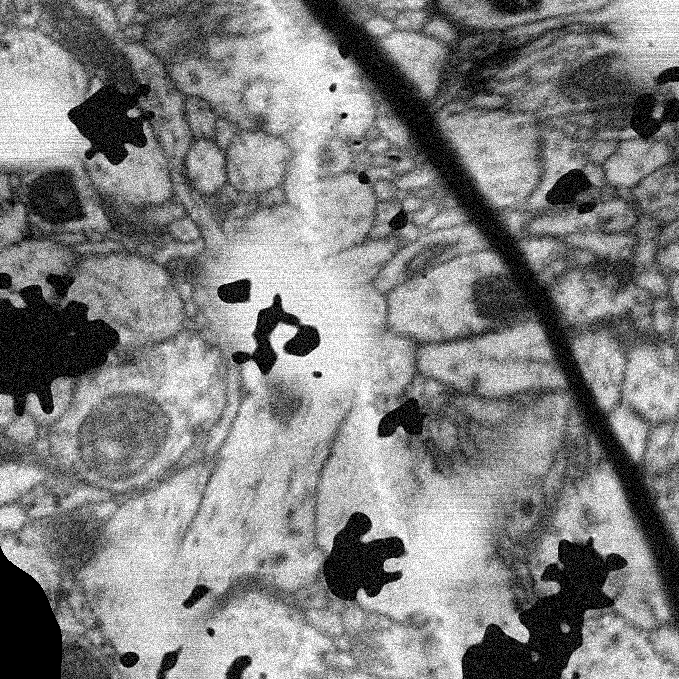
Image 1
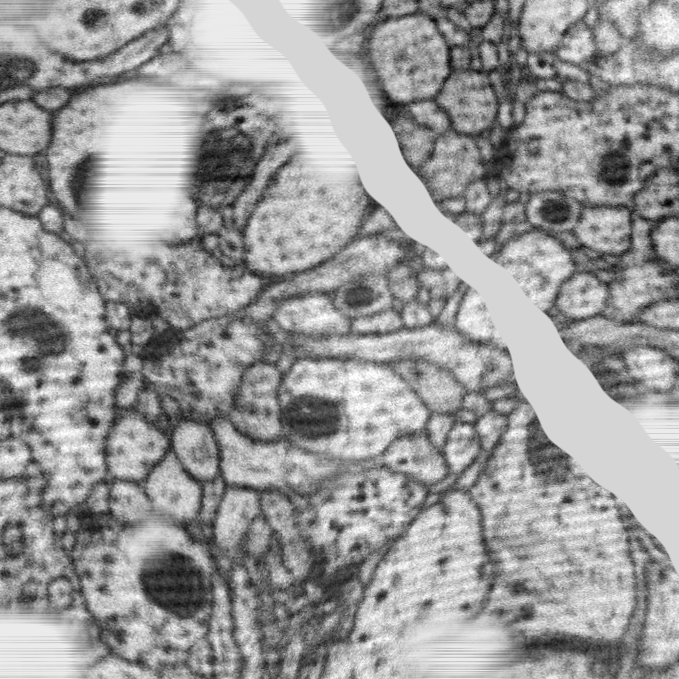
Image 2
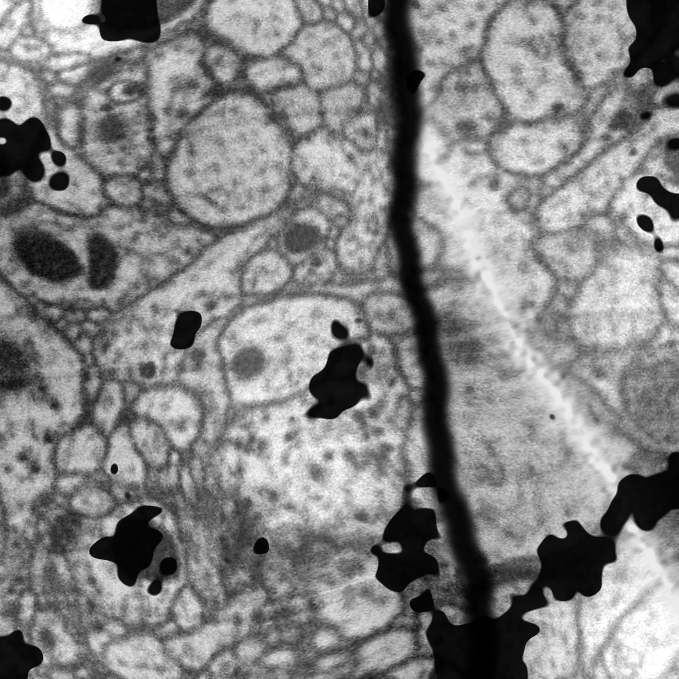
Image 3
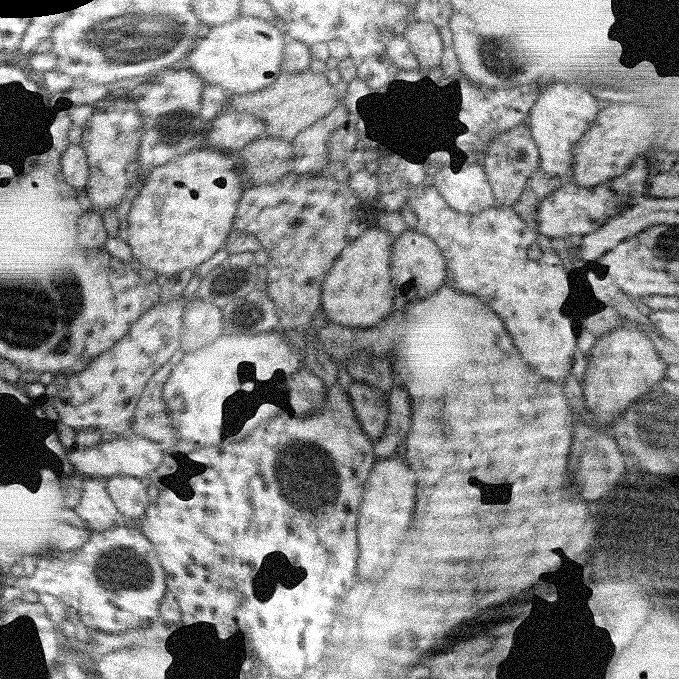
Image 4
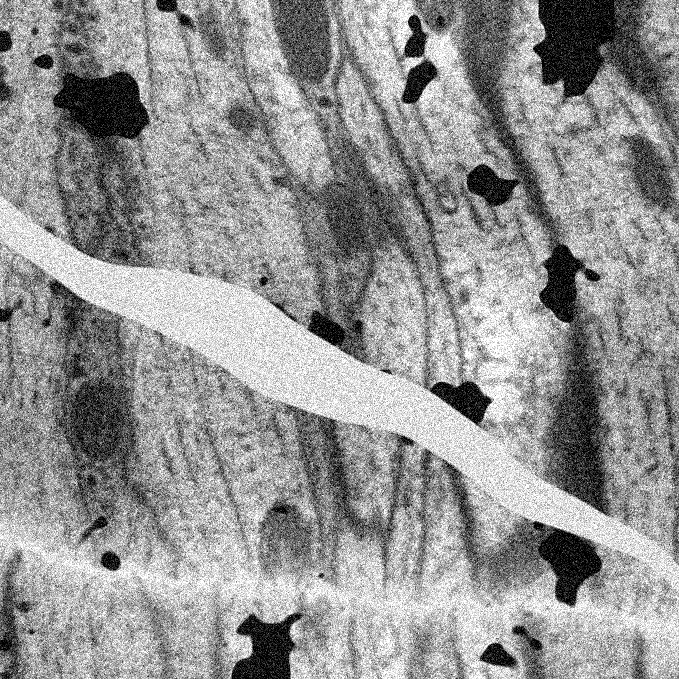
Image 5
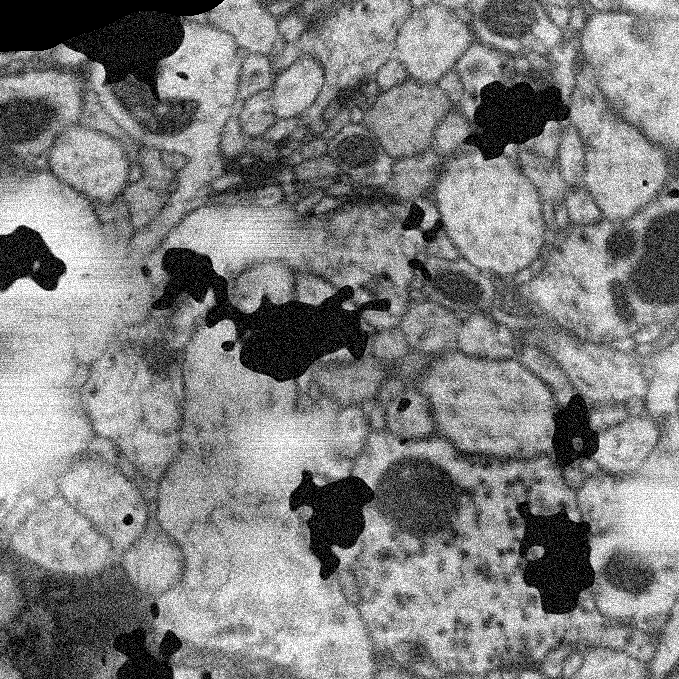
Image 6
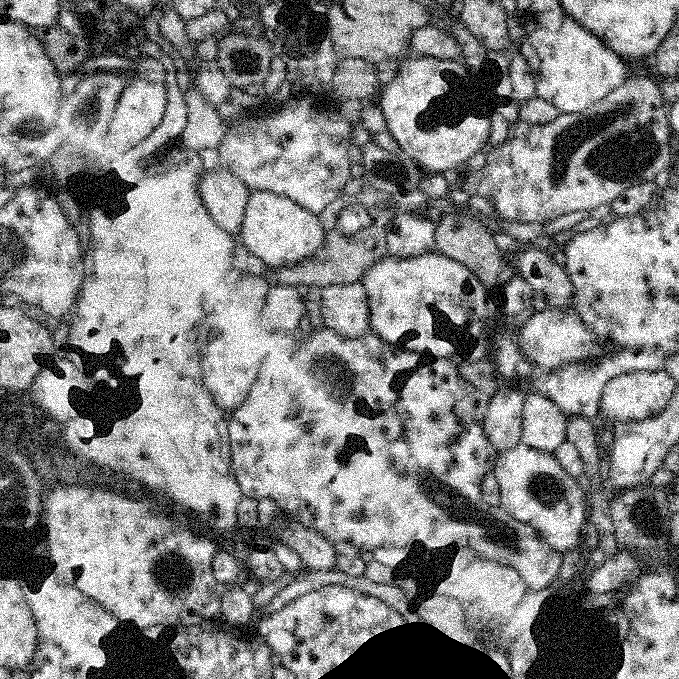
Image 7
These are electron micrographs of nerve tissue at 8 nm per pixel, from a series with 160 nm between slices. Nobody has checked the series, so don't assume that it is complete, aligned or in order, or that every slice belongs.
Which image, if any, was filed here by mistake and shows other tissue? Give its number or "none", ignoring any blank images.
5

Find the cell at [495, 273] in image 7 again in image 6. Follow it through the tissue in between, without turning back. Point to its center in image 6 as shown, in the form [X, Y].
[542, 366]

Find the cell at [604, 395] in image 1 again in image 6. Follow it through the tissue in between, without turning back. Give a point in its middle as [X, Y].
[597, 496]

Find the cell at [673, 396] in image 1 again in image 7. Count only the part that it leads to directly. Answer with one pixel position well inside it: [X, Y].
[630, 397]

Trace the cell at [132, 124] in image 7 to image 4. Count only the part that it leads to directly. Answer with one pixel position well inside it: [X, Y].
[466, 188]

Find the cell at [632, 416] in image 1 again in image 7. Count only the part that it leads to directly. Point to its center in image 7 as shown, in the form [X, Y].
[544, 424]

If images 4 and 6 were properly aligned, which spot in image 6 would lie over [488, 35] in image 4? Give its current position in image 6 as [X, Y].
[186, 87]

